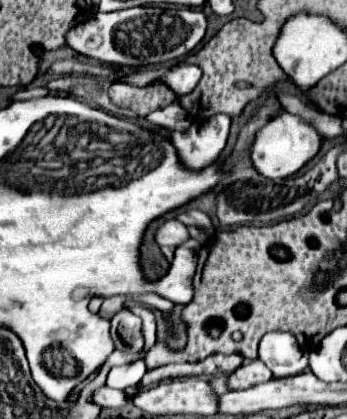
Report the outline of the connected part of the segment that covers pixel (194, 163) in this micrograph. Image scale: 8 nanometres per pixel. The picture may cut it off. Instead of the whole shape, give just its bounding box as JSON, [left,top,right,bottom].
[171,114,229,170]

